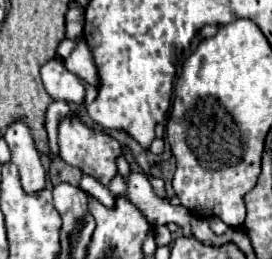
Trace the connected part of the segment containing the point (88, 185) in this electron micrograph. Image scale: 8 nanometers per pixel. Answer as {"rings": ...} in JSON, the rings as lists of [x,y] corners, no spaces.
{"rings":[[[84,174],[84,176],[82,176],[82,182],[80,182],[80,188],[82,188],[84,192],[88,192],[90,196],[98,198],[98,202],[102,202],[104,206],[114,206],[114,196],[112,196],[112,194],[108,192],[108,188],[102,186],[96,178]]]}

